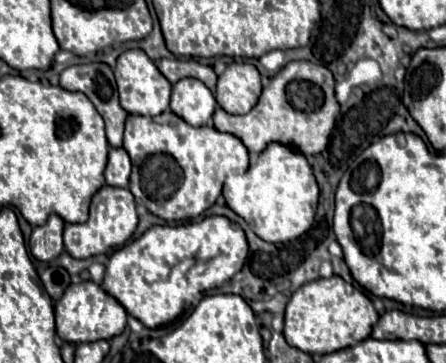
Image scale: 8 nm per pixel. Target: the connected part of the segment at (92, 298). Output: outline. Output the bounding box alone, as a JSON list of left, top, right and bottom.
[54,281,128,345]

